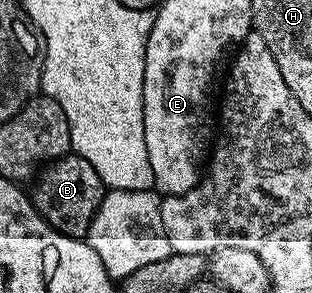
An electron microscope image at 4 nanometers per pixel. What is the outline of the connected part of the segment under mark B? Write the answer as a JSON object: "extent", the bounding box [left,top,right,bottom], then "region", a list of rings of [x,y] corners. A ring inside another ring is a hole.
{"extent":[33,153,107,239],"region":[[[76,153],[62,155],[60,159],[52,160],[36,176],[33,185],[33,208],[53,226],[53,230],[58,231],[60,235],[70,235],[72,239],[85,239],[88,236],[89,222],[93,220],[99,205],[105,200],[107,190],[99,173],[91,169],[91,161]]]}

